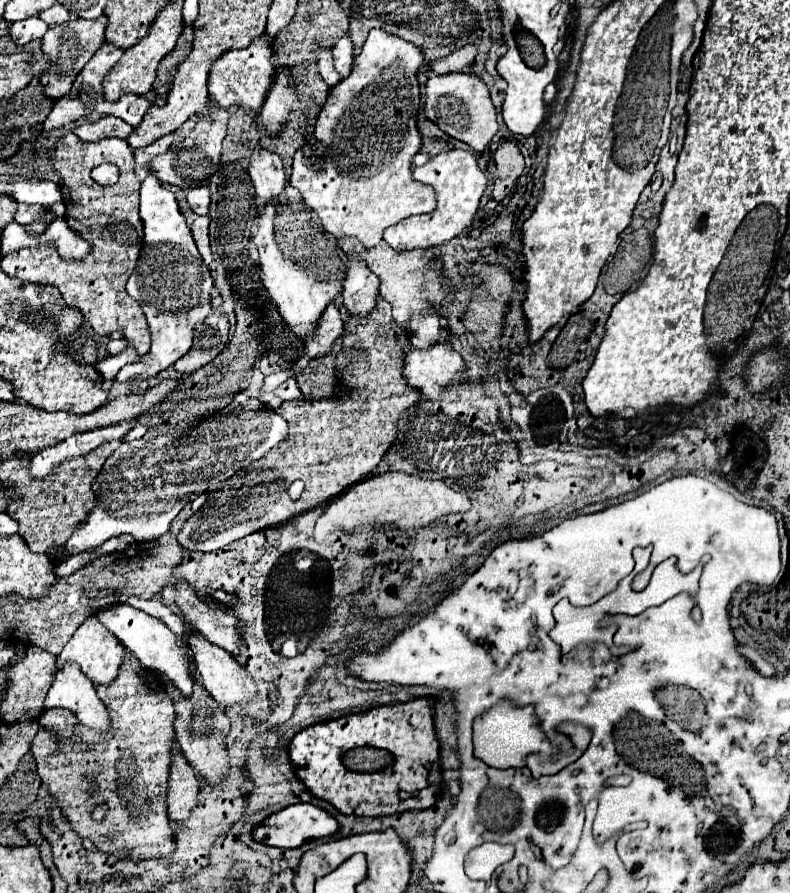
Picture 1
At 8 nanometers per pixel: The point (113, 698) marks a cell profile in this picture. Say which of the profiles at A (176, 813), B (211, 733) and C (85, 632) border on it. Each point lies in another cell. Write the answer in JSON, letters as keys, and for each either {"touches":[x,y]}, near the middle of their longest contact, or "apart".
{"A":{"touches":[167,786]},"B":{"touches":[173,706]},"C":{"touches":[116,674]}}

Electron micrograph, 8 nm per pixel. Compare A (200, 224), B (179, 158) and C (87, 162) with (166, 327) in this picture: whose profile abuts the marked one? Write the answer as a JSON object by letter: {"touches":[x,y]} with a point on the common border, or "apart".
{"A":{"touches":[198,248]},"B":{"touches":[157,178]},"C":{"touches":[129,277]}}

